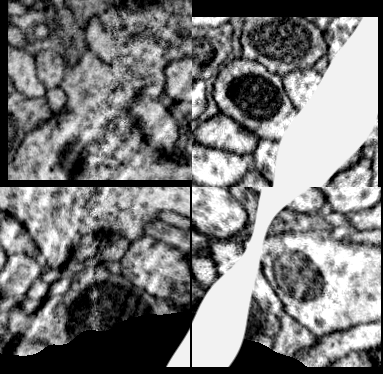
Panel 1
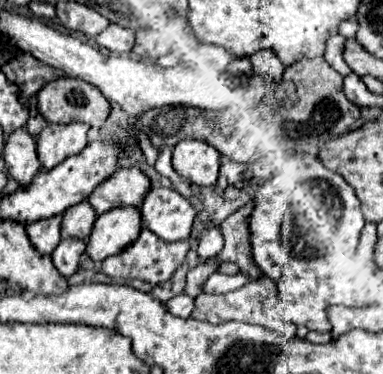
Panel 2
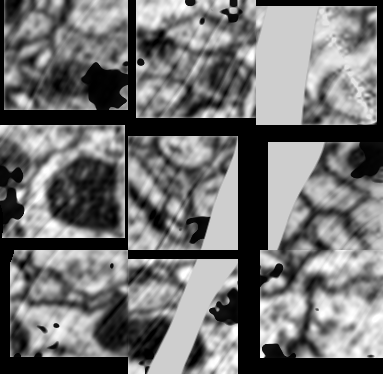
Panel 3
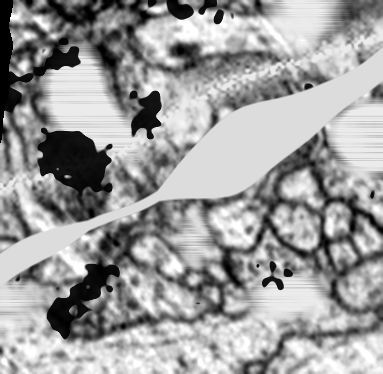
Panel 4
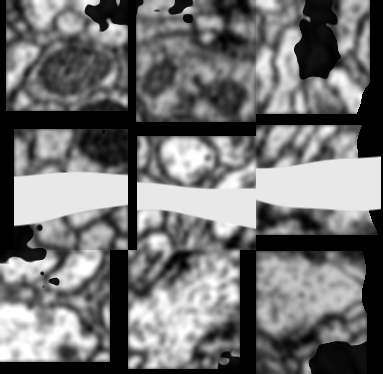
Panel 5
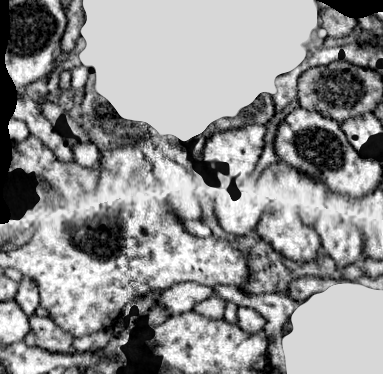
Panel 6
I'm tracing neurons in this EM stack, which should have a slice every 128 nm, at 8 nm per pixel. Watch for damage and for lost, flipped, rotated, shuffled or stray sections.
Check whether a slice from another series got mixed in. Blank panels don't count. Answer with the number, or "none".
none

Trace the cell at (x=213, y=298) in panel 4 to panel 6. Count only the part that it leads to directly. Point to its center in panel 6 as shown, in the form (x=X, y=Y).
(x=250, y=322)

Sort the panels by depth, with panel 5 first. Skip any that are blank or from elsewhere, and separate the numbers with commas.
5, 1, 6, 3, 2, 4

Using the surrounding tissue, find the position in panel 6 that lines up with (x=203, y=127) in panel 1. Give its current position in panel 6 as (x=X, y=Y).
(x=258, y=176)

